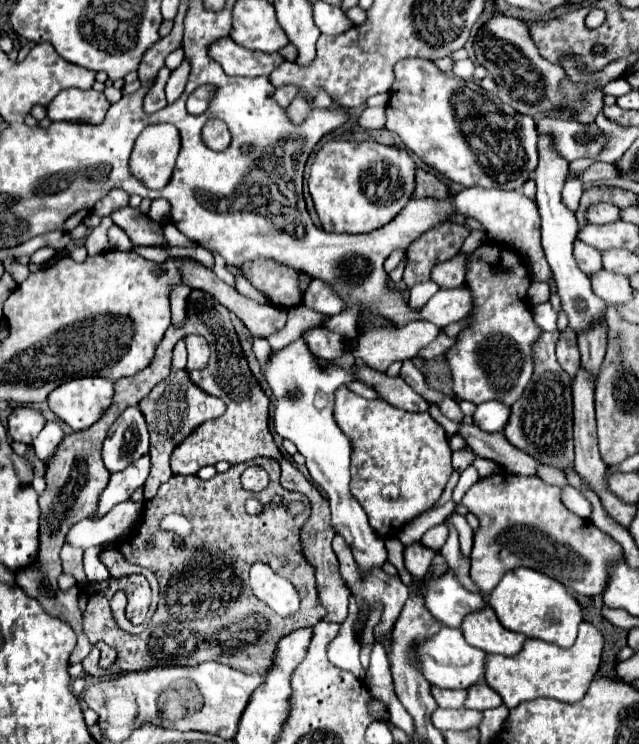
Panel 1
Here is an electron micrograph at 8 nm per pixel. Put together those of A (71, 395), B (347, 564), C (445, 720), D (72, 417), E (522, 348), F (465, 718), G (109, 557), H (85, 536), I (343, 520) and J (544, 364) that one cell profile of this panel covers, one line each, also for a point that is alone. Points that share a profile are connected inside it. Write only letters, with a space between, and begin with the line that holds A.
A D
B
C F
E
G
H
I
J

